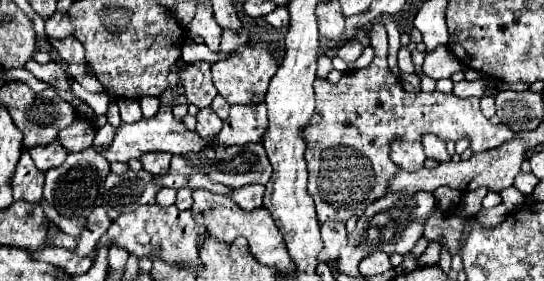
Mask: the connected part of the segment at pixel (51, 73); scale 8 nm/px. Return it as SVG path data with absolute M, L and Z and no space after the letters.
M33 58L29 62L25 62L25 70L29 70L35 78L51 84L51 86L57 86L61 90L67 90L69 88L69 80L65 78L65 72L55 64L55 62L49 62L49 64L37 64Z

